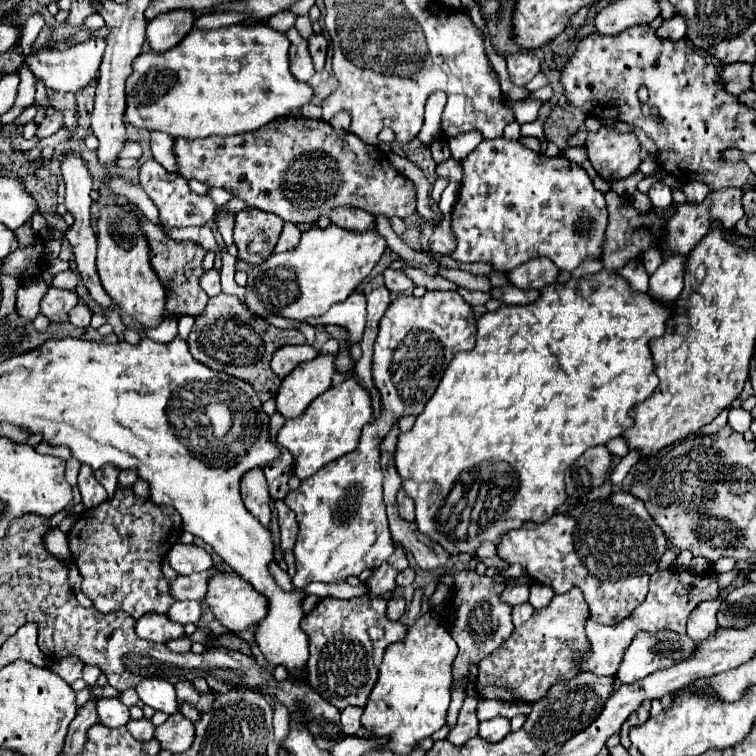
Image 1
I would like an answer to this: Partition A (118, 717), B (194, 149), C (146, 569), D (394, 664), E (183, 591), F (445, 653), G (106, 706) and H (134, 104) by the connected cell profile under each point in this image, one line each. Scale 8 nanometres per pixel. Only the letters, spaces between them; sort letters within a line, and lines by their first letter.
A G
B
C
D F
E
H

